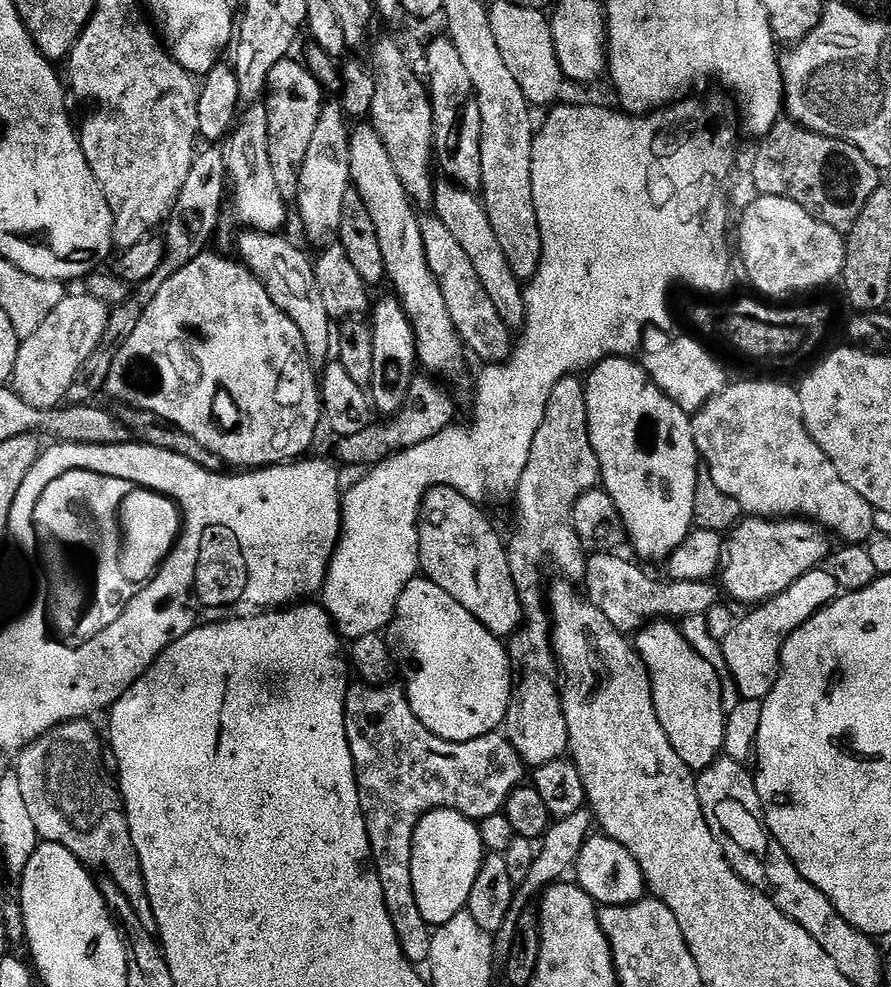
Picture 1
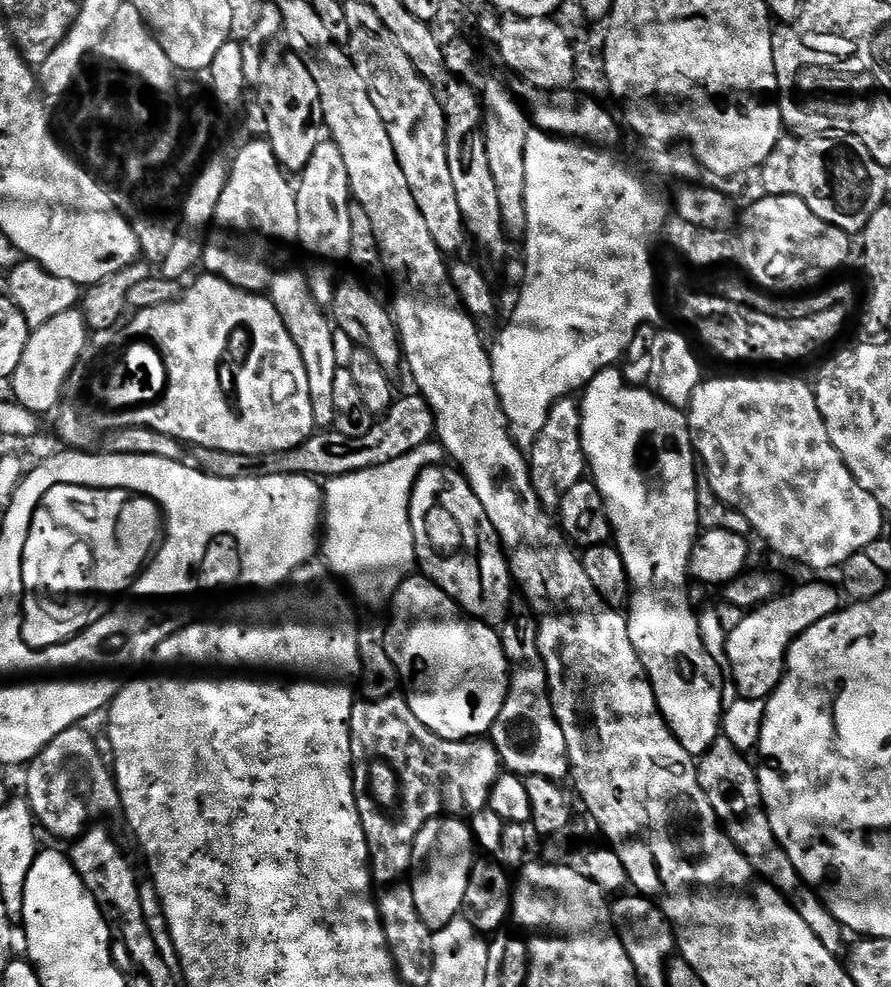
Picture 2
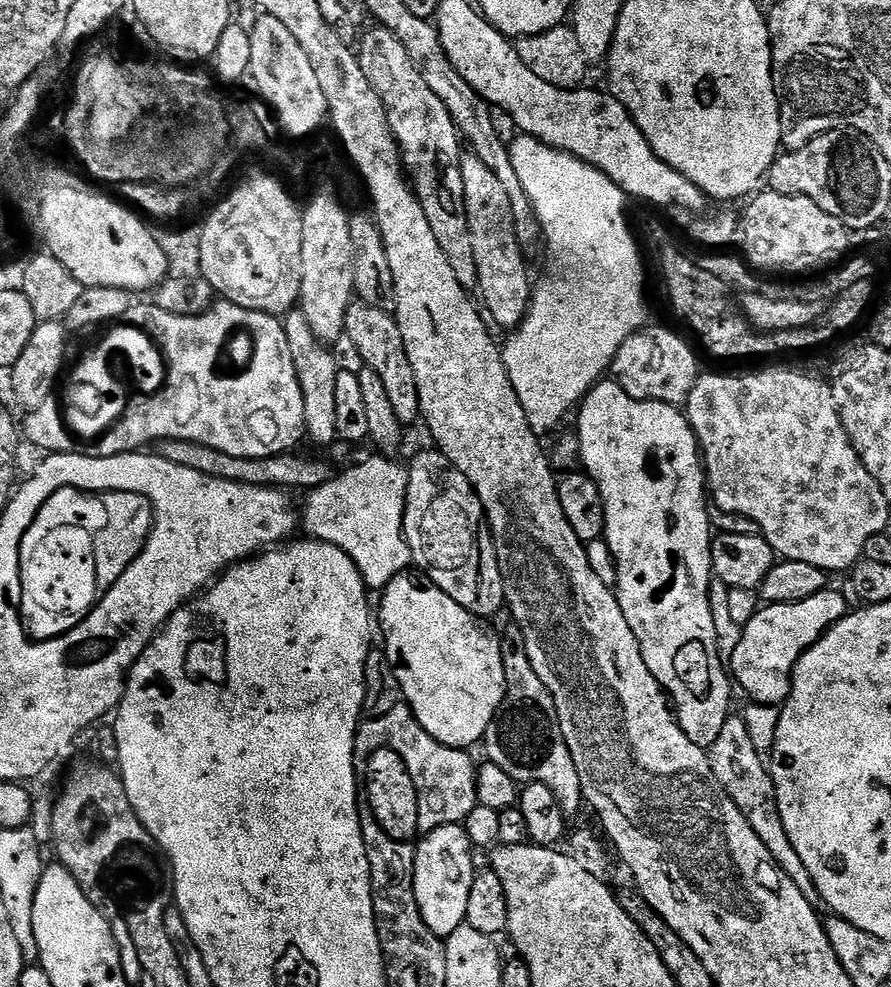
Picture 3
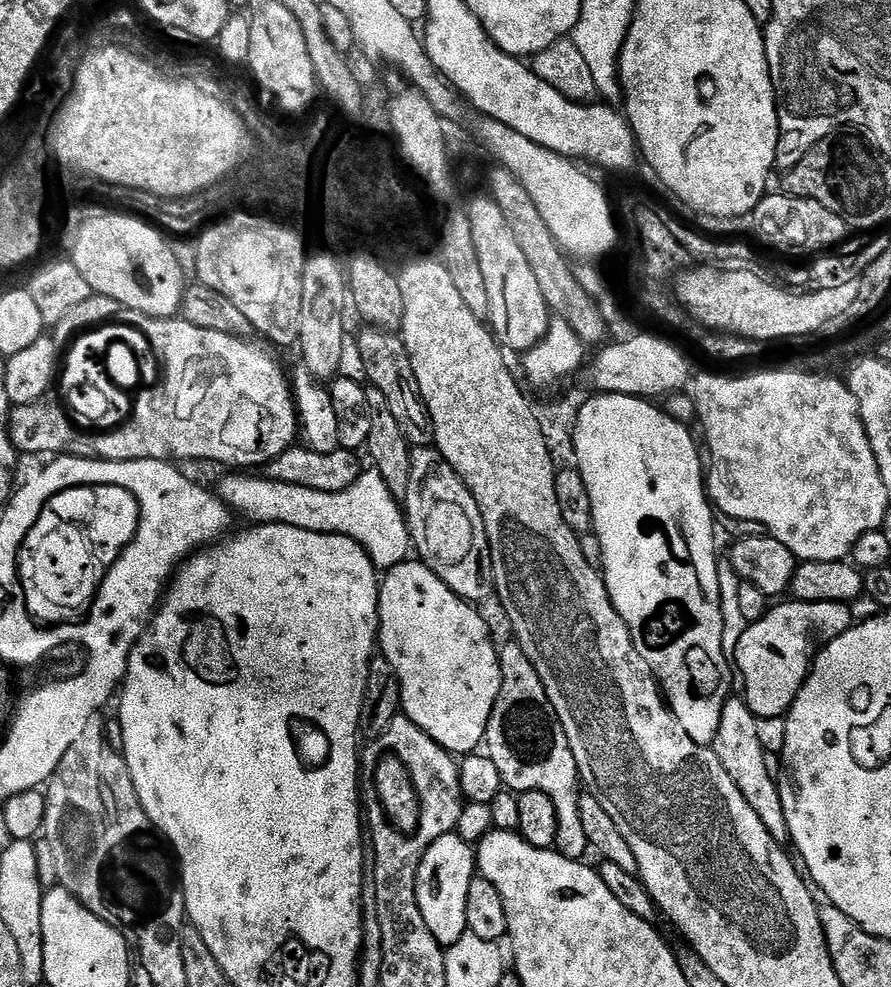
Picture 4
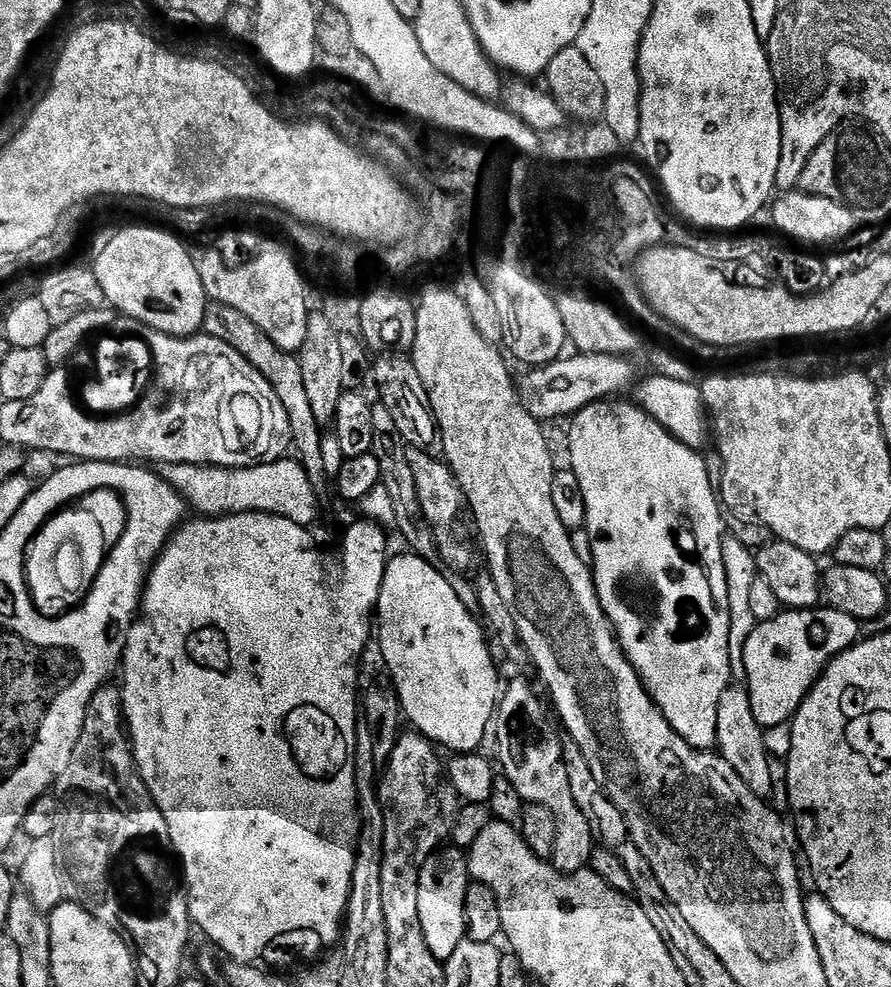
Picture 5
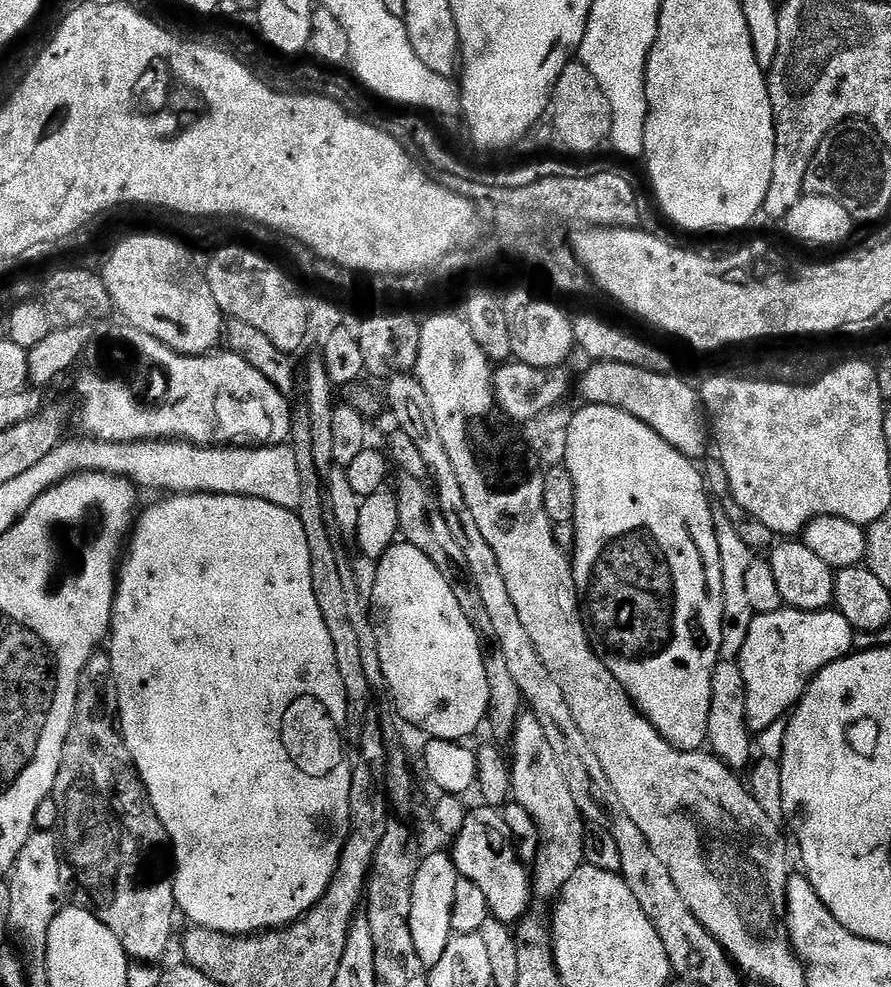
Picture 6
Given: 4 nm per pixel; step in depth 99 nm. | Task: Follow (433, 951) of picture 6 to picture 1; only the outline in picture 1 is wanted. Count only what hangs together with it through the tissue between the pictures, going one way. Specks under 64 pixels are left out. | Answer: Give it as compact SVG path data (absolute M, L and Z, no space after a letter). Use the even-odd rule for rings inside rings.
M436 808L420 817L412 839L410 878L414 878L418 910L422 910L428 925L450 922L454 914L467 909L470 890L474 890L474 878L478 878L485 855L479 827L462 813L452 808Z

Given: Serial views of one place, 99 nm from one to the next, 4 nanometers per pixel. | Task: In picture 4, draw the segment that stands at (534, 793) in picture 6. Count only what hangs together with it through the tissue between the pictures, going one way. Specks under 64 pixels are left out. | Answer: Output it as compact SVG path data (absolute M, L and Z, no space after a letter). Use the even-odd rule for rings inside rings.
M509 642L501 643L498 651L502 686L484 735L486 755L497 766L505 789L517 794L530 790L550 794L554 810L558 810L555 851L571 860L583 861L584 851L587 853L590 845L580 813L582 781L566 730L560 725L558 714L546 694L546 686L542 686L542 678L538 678L538 670L534 670L534 662L526 658L526 650L518 643Z

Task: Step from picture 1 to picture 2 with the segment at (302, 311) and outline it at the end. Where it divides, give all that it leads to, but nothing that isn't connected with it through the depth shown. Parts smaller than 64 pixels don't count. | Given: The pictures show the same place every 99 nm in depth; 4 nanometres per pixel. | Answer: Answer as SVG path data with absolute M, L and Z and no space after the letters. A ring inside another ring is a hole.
M288 268L285 272L277 271L268 284L267 295L274 302L278 314L282 314L282 322L286 322L286 330L290 330L290 338L294 338L298 354L302 354L316 428L331 429L334 422L334 374L342 367L342 356L336 353L337 333L329 313L325 305L319 304L314 294L310 294L308 277L301 269L300 272L296 268Z

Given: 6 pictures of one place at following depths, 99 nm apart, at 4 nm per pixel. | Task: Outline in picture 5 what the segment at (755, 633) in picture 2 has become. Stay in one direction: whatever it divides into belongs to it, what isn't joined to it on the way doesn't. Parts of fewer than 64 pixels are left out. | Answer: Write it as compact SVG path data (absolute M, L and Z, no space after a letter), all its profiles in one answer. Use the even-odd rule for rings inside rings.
M827 606L784 610L773 620L757 623L744 647L742 676L750 694L750 710L761 728L791 721L828 663L861 639L860 628L861 621Z

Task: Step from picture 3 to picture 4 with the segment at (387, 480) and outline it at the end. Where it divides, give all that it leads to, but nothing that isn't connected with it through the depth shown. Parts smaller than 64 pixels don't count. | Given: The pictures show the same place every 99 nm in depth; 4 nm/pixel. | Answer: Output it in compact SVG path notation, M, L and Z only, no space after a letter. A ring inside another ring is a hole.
M364 470L356 484L349 489L337 493L312 490L309 487L291 485L288 482L268 480L263 474L240 474L244 476L228 476L218 487L218 495L233 513L245 516L248 522L256 524L285 524L298 526L311 532L336 532L339 536L349 536L361 544L372 559L372 564L378 570L387 570L405 563L409 559L412 539L408 536L408 521L404 515L401 501L390 494L390 486L382 480L382 474L375 470Z

